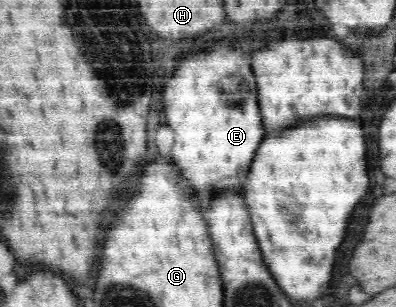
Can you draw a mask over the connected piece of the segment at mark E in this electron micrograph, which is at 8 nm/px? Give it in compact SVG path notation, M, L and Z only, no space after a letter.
M216 45L184 57L164 87L164 115L174 129L176 141L170 151L176 167L182 171L193 197L204 209L210 207L210 193L240 189L247 183L247 173L264 135L256 80L250 57L228 45Z

